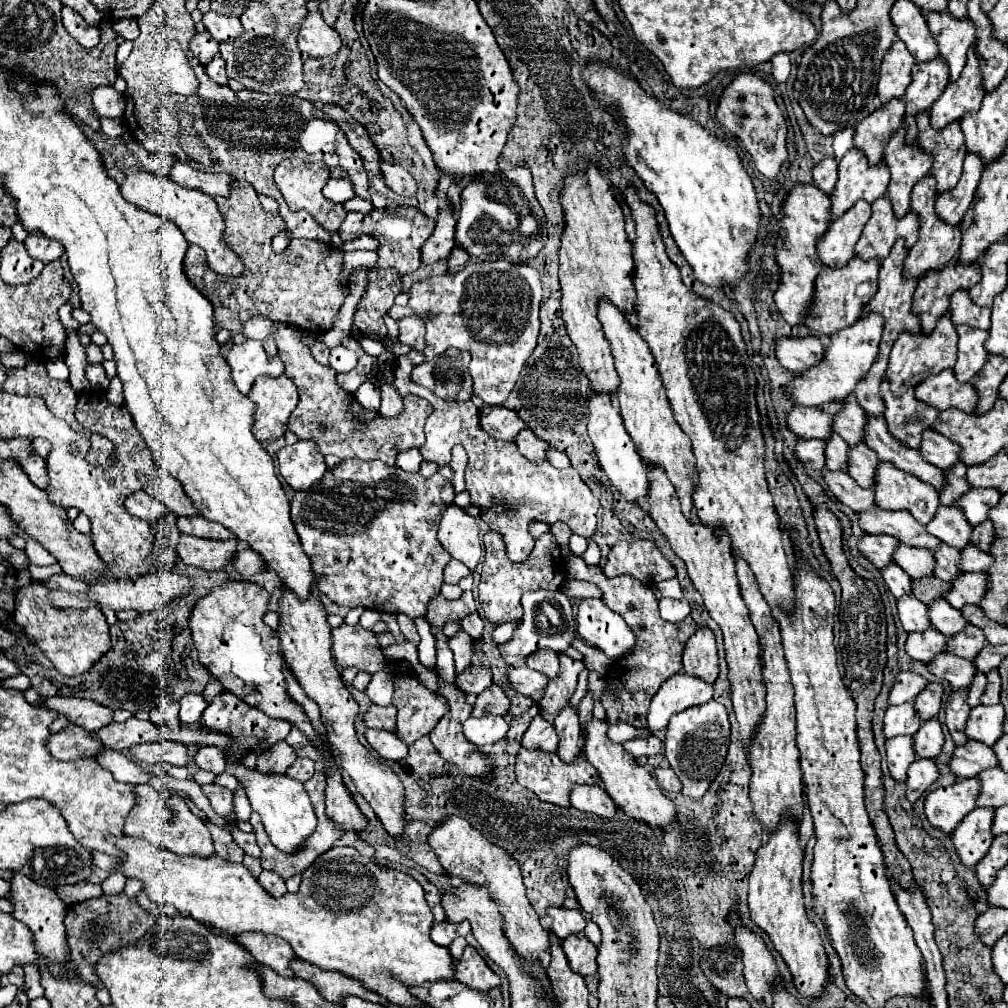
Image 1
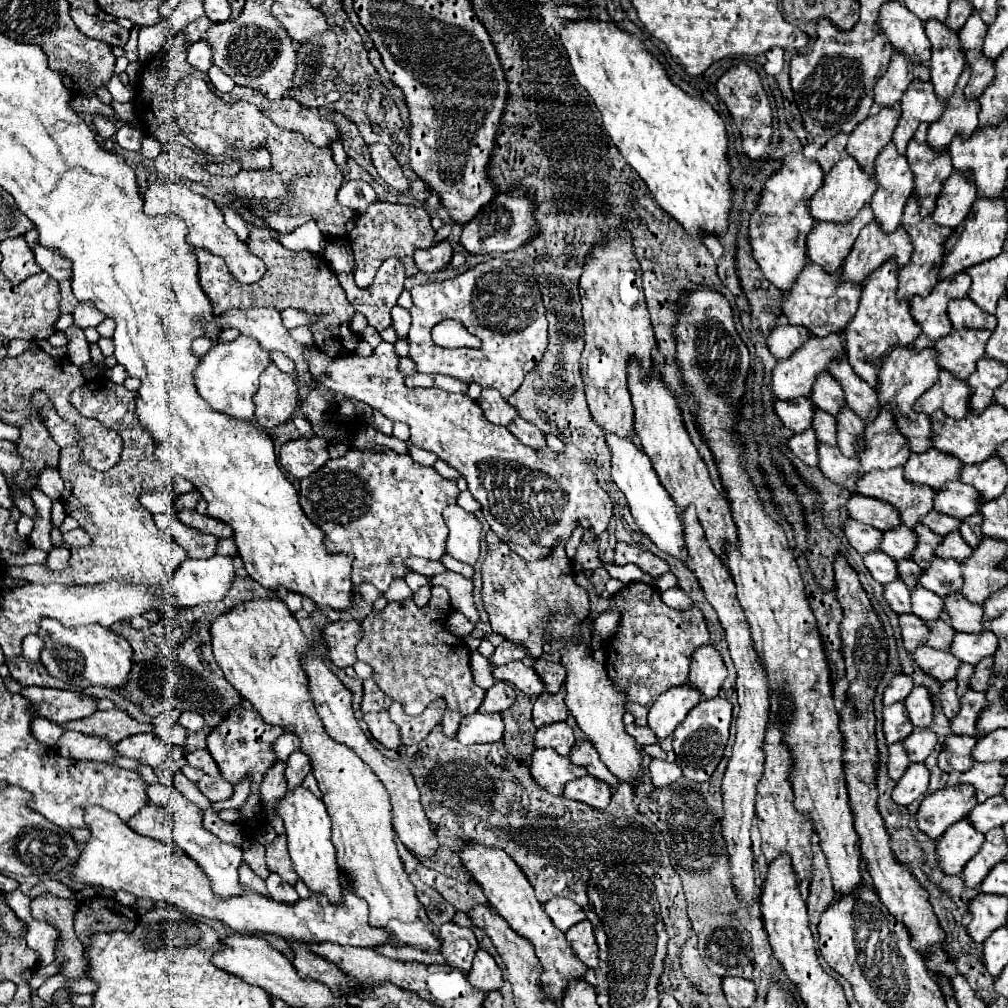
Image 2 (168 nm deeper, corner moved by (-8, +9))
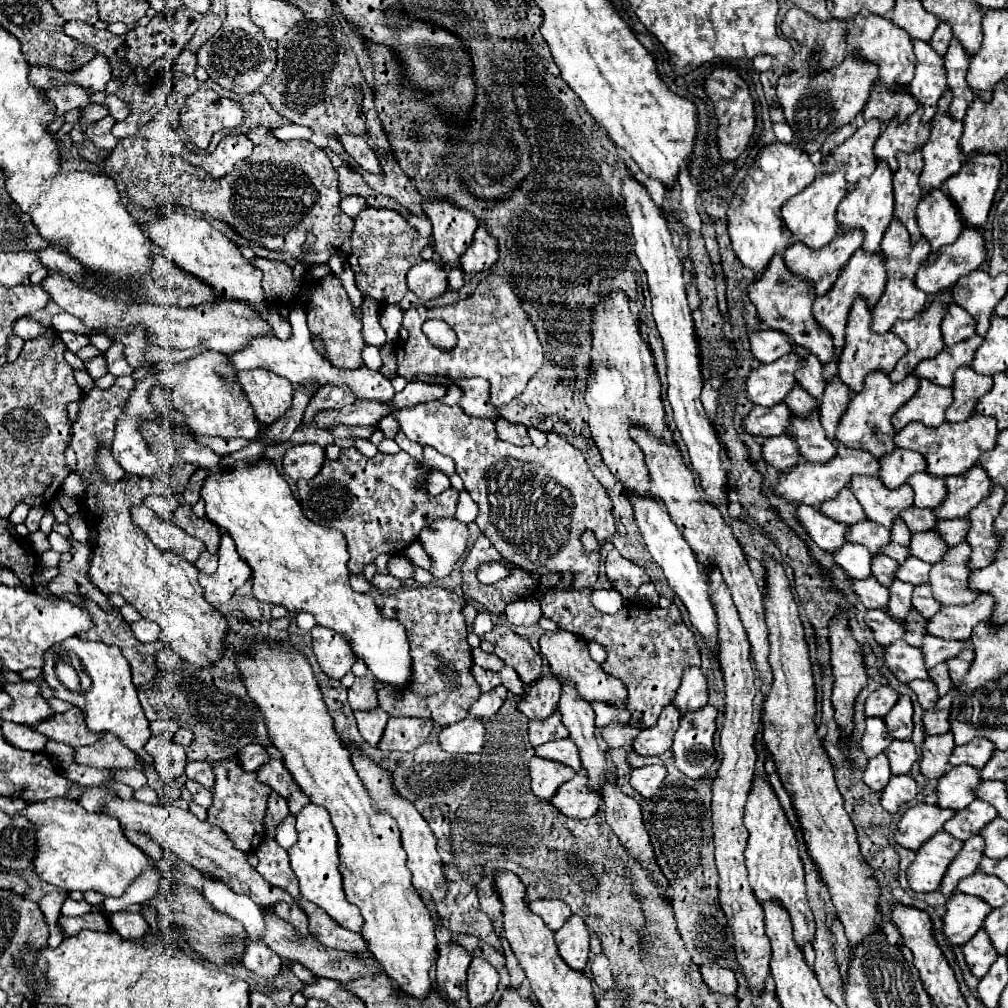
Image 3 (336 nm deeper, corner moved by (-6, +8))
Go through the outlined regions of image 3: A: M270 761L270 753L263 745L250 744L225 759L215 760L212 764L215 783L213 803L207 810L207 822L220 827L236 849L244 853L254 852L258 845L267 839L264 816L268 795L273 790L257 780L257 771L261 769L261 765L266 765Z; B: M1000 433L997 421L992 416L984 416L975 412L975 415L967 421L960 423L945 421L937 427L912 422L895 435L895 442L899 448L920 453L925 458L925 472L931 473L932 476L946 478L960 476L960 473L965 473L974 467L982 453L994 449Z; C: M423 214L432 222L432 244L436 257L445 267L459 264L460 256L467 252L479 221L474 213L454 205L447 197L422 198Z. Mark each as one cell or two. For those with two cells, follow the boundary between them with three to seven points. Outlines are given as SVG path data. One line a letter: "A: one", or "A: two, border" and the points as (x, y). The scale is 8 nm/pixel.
A: two, border (237, 752), (236, 758), (240, 766), (245, 771), (256, 772)
B: one
C: one

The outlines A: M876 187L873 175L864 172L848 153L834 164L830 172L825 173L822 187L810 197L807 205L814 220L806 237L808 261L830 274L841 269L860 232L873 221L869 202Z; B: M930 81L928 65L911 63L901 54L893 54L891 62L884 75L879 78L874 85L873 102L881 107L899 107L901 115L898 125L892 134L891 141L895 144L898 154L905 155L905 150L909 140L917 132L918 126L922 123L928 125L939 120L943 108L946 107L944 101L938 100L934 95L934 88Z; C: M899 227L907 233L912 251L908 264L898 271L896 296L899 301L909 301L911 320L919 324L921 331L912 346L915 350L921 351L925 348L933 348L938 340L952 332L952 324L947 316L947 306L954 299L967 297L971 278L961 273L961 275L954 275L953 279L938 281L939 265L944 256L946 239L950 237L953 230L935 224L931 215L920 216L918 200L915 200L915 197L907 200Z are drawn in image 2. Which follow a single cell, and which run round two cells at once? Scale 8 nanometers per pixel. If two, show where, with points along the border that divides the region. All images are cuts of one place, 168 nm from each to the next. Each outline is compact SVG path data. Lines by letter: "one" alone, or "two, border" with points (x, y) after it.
A: two, border (868, 204), (866, 203), (850, 221), (845, 223), (814, 221)
B: two, border (928, 83), (916, 79), (903, 92), (898, 105)
C: two, border (939, 281), (933, 286), (928, 295), (923, 298), (915, 295), (909, 301)

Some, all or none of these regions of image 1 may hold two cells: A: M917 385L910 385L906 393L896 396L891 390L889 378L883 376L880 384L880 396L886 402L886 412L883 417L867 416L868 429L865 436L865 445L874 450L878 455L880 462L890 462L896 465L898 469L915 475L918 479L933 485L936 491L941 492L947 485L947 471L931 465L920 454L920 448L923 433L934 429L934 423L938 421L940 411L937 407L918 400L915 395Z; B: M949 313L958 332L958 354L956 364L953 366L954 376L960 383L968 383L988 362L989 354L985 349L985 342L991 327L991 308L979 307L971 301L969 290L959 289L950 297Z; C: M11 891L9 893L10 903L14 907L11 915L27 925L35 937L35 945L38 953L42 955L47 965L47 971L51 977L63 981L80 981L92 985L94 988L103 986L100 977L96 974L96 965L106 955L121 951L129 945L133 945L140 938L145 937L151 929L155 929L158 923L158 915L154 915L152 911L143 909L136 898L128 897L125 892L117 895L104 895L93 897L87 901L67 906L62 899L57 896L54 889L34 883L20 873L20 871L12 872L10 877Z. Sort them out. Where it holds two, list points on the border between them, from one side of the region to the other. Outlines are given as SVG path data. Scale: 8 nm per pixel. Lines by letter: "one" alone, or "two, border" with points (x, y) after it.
A: two, border (884, 416), (887, 428), (901, 442), (918, 448)
B: two, border (956, 326), (958, 324), (967, 324), (970, 327), (988, 330)
C: two, border (69, 906), (63, 920), (68, 956), (64, 961), (53, 961), (48, 964)

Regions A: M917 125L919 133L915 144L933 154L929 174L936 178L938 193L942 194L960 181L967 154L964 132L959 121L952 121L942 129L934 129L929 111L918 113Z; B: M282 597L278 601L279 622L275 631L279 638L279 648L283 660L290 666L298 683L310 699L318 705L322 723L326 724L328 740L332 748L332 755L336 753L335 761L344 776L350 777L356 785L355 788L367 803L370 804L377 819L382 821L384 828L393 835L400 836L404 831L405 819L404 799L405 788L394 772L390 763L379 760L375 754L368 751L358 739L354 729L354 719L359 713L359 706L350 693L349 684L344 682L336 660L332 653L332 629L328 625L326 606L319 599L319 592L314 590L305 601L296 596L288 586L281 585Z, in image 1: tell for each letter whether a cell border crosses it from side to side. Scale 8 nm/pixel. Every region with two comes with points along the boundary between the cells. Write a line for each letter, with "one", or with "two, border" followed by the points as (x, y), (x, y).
A: one
B: one

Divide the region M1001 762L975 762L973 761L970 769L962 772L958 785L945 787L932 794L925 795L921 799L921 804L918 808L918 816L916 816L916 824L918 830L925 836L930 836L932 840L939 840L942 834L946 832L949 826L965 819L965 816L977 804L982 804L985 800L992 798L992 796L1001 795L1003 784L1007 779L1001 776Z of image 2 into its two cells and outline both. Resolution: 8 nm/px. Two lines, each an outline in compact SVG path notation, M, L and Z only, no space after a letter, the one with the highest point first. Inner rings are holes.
M973 761L970 769L961 773L958 785L974 788L975 800L982 804L992 796L1001 795L1003 784L1007 781L1000 774L1002 765L1001 762Z
M954 785L925 795L916 816L918 830L937 841L949 826L965 819L975 806L975 790L969 786Z

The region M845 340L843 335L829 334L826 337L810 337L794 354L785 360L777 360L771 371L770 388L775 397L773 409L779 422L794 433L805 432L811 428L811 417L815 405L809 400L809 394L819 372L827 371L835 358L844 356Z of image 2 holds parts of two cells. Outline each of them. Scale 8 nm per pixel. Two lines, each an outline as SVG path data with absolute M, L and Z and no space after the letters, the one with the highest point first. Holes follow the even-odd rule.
M829 334L826 337L810 337L794 354L785 360L777 360L776 366L771 371L770 388L777 400L793 400L800 397L809 397L819 372L827 371L828 365L835 358L844 356L845 340L843 335Z
M800 397L793 400L777 400L773 402L773 409L779 422L794 433L805 432L811 428L811 417L815 405L809 397Z

